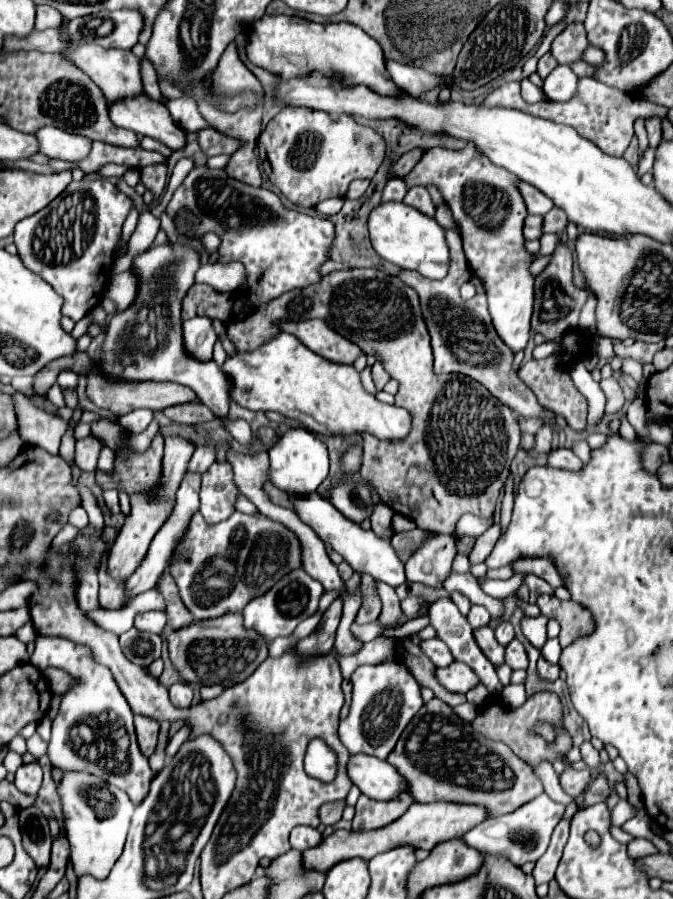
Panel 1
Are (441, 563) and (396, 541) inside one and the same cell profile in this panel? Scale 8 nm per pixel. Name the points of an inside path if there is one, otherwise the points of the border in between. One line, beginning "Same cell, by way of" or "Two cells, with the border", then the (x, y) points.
Two cells, with the border (404, 561), (411, 557), (411, 554), (419, 548), (421, 542), (430, 533)

